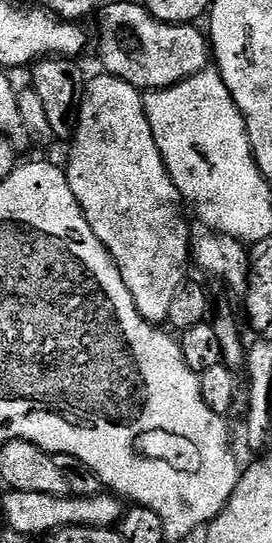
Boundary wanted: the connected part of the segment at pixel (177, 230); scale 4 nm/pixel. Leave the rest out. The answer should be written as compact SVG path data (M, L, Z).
M101 74L89 81L86 85L86 94L82 98L82 108L76 114L78 120L78 129L74 132L74 145L70 148L70 161L64 164L64 171L68 182L72 186L72 194L76 194L78 205L82 208L82 213L88 218L88 226L92 226L92 230L96 234L96 238L100 238L100 242L110 251L110 256L116 262L116 266L120 270L120 274L124 278L124 286L128 286L128 290L132 294L132 302L136 302L136 310L140 310L140 314L155 326L165 325L169 318L172 300L175 298L182 285L188 280L186 275L186 267L191 267L191 225L186 225L186 216L182 213L183 205L180 203L180 195L178 188L173 184L169 171L162 160L160 150L156 146L156 138L152 126L146 117L144 110L144 102L142 101L143 93L139 89L133 88L128 82L124 82L119 76L109 74Z

